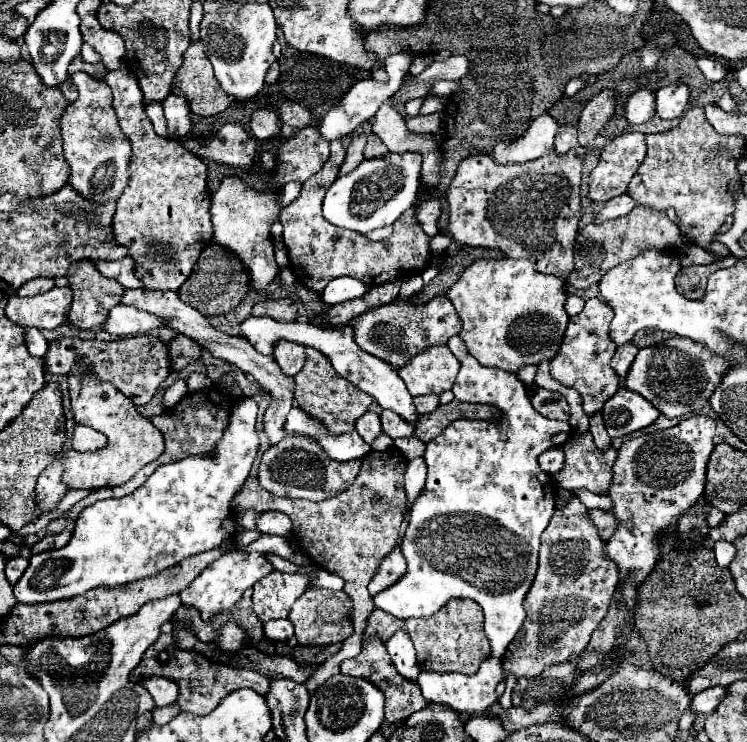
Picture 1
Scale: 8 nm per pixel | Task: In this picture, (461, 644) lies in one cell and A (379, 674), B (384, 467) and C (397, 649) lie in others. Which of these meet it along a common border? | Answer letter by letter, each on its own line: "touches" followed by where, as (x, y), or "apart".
A: touches (378, 637)
B: touches (366, 624)
C: touches (412, 643)

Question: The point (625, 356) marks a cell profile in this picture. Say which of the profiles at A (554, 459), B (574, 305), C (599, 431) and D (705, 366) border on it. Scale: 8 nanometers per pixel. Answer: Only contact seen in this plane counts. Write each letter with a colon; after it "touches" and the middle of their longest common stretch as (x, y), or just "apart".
A: apart
B: apart
C: apart
D: touches (631, 365)

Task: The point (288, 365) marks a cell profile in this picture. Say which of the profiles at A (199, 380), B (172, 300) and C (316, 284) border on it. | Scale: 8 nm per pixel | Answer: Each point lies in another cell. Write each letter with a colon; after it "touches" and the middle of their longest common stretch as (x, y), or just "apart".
A: apart
B: touches (280, 368)
C: apart

